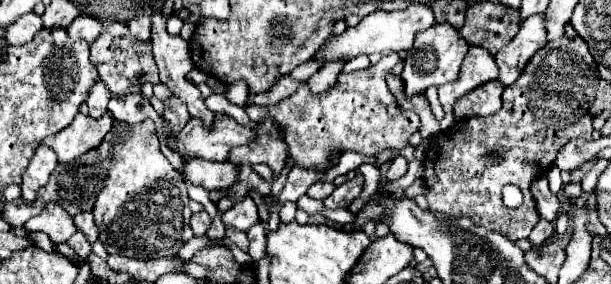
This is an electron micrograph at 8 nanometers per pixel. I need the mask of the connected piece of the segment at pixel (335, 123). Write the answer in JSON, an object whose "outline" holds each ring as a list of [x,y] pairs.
{"outline":[[[390,53],[386,57],[382,57],[376,65],[368,67],[366,71],[354,71],[354,73],[340,73],[336,83],[320,93],[320,95],[312,95],[310,89],[308,89],[308,83],[304,83],[292,97],[280,101],[278,105],[270,105],[270,107],[258,107],[258,105],[248,105],[246,113],[250,117],[250,121],[260,121],[260,119],[274,119],[276,123],[284,125],[286,129],[286,145],[288,145],[288,151],[292,155],[292,159],[296,161],[296,165],[300,167],[330,167],[330,161],[328,161],[328,155],[332,155],[332,151],[336,149],[352,149],[352,151],[358,151],[358,153],[364,153],[364,155],[378,155],[380,151],[384,149],[400,149],[404,145],[408,145],[408,137],[418,131],[418,119],[416,119],[416,113],[408,111],[408,113],[402,113],[398,109],[398,105],[394,101],[390,101],[388,105],[384,103],[384,99],[376,99],[378,97],[378,91],[380,91],[380,97],[382,93],[388,91],[386,87],[386,75],[390,73],[390,69],[398,63],[398,53]]]}

